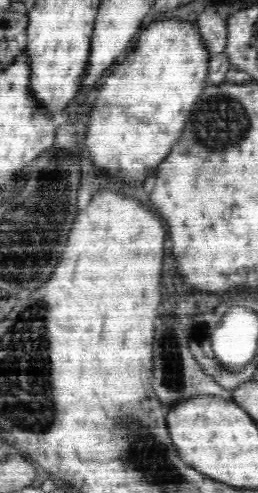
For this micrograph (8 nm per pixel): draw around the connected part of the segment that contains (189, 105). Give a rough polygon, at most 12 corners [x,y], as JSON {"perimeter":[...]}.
{"perimeter":[[196,26],[142,30],[104,80],[86,150],[124,184],[176,144],[211,57]]}

